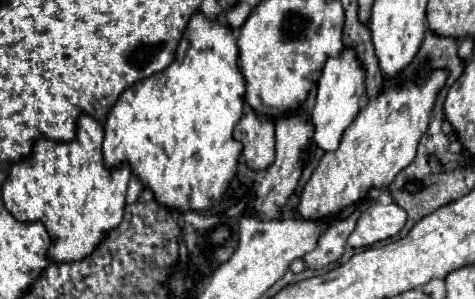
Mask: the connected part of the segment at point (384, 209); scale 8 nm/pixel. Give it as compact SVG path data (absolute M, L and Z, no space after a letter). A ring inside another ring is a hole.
M395 202L369 204L369 208L361 210L357 226L347 242L353 248L373 246L375 242L397 236L403 230L405 220L407 220L407 212Z

